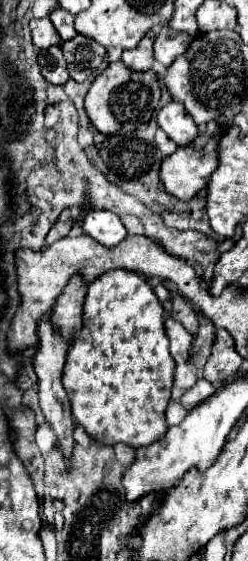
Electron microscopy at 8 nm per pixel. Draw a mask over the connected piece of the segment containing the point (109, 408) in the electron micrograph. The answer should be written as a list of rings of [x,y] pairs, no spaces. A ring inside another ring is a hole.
[[[112,269],[90,283],[84,325],[70,343],[62,381],[74,421],[84,425],[94,441],[108,447],[126,443],[138,449],[166,433],[164,411],[176,361],[168,351],[164,321],[162,303],[138,273]]]

